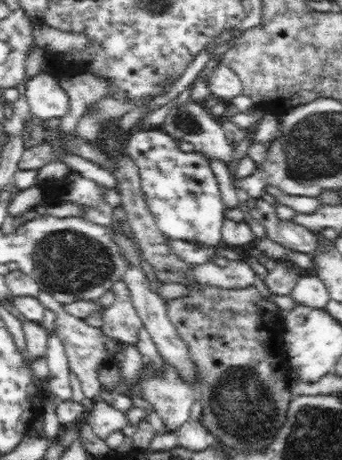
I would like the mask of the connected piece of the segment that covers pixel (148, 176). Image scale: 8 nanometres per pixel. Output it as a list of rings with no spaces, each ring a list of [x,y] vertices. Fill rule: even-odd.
[[[161,128],[134,131],[128,138],[126,152],[138,167],[141,189],[148,210],[163,235],[175,241],[191,242],[199,246],[220,246],[224,244],[221,228],[226,220],[224,212],[227,208],[221,199],[219,184],[213,175],[209,159],[197,152],[190,154],[182,152],[178,142]]]

